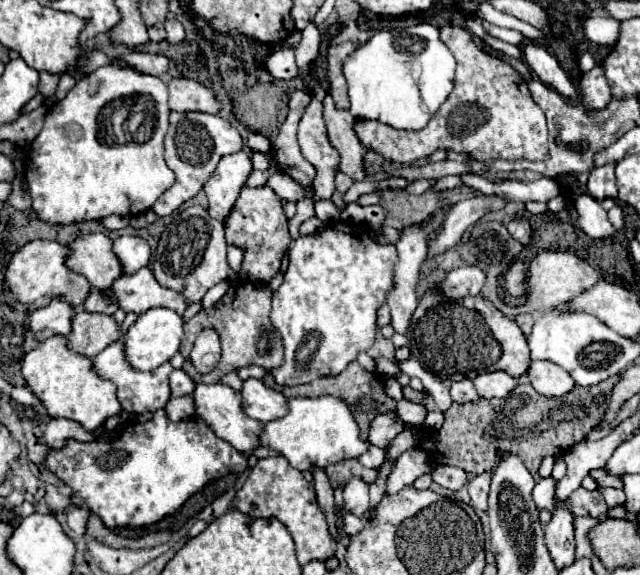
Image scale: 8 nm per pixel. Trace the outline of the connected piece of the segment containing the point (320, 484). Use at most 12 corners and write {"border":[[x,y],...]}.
{"border":[[314,468],[314,490],[326,522],[336,534],[332,484],[322,468]]}

